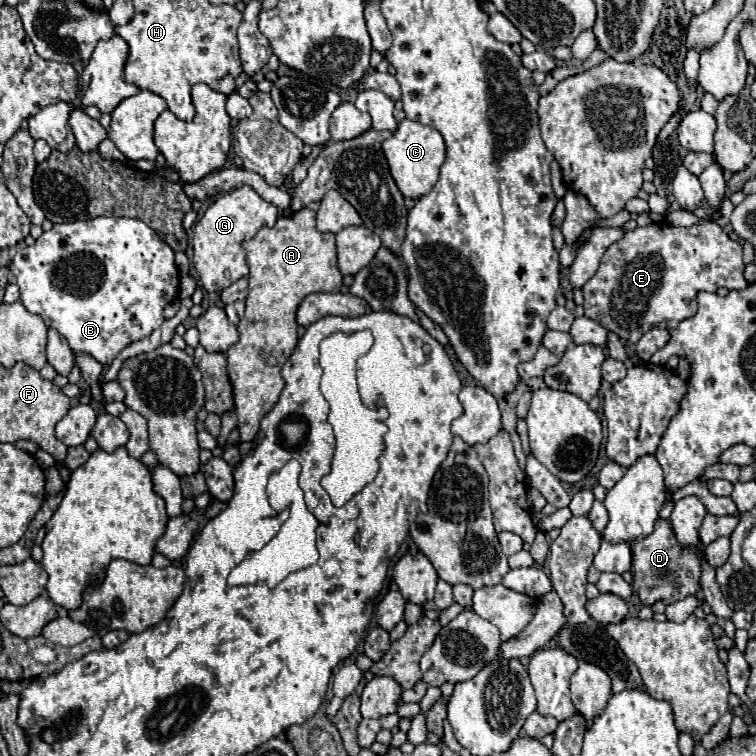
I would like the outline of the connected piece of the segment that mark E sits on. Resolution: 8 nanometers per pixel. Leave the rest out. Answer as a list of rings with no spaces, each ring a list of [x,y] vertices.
[[[660,222],[626,232],[622,240],[608,246],[600,260],[600,268],[582,286],[582,294],[588,318],[600,322],[610,332],[616,332],[622,340],[638,342],[642,334],[648,332],[650,328],[664,326],[666,330],[674,330],[678,322],[694,316],[698,308],[696,294],[700,290],[706,292],[716,292],[716,288],[742,290],[746,286],[748,282],[744,278],[742,244],[732,240],[716,222],[702,222],[690,228],[676,228],[666,222]]]

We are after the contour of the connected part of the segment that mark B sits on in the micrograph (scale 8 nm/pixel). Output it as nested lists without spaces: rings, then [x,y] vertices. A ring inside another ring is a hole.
[[[98,216],[98,218],[92,218],[92,220],[84,220],[84,222],[76,220],[76,222],[54,224],[54,228],[50,232],[42,232],[42,236],[32,246],[18,248],[18,252],[16,252],[16,256],[14,256],[12,264],[10,264],[10,270],[16,276],[16,284],[20,286],[20,302],[30,312],[40,314],[42,320],[50,328],[54,328],[60,336],[64,336],[74,352],[88,352],[90,356],[94,356],[104,366],[110,366],[120,350],[124,350],[132,342],[138,342],[138,340],[150,336],[164,322],[164,314],[162,312],[164,312],[164,308],[168,304],[172,304],[178,298],[178,286],[180,286],[180,274],[178,274],[178,268],[174,264],[174,250],[150,226],[146,226],[142,220],[116,218],[116,216]]]

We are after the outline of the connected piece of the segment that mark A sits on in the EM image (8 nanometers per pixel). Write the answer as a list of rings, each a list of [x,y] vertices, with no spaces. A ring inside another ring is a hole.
[[[302,208],[290,216],[280,216],[272,228],[260,228],[260,232],[246,244],[246,250],[250,268],[246,314],[238,324],[240,340],[226,350],[228,376],[234,386],[240,442],[254,440],[260,420],[280,398],[284,388],[280,368],[298,344],[296,310],[300,302],[312,292],[338,292],[342,288],[334,234],[322,234],[316,230],[316,212],[310,208]],[[260,350],[276,356],[278,366],[268,366],[260,358]]]

